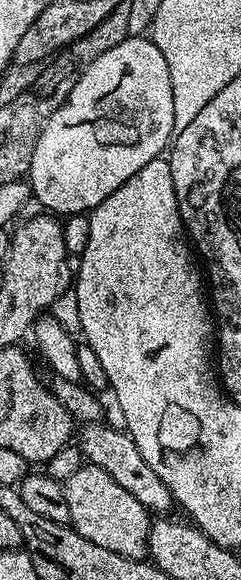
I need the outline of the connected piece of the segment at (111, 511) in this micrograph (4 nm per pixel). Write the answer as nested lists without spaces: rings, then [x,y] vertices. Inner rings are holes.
[[[83,465],[73,476],[63,482],[66,493],[66,509],[68,523],[86,541],[94,541],[94,545],[102,545],[102,549],[110,549],[114,553],[122,553],[127,559],[143,559],[148,555],[148,530],[152,528],[150,512],[106,469]]]

